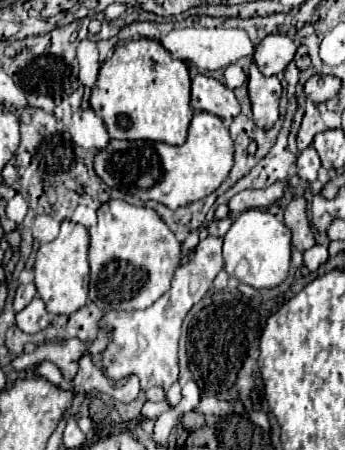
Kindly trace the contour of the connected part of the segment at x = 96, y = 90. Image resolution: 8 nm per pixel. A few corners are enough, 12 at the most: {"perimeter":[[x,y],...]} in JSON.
{"perimeter":[[157,39],[115,47],[91,107],[113,139],[185,143],[187,65]]}

